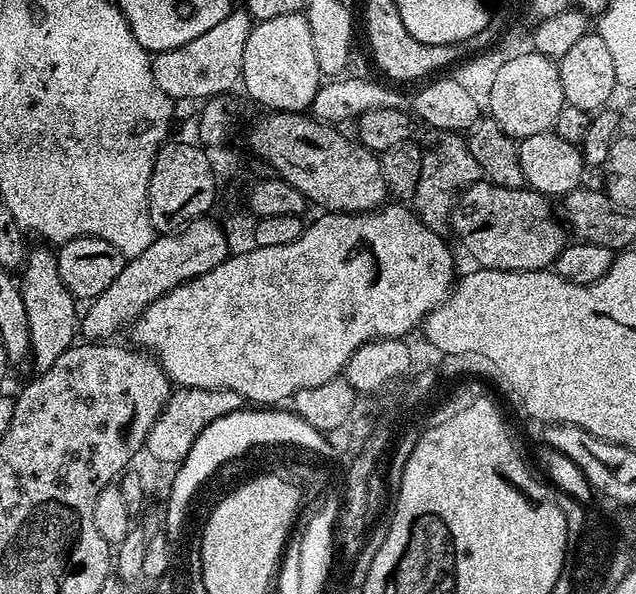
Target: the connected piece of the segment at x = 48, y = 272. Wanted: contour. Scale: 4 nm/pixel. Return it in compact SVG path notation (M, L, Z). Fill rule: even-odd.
M50 248L42 249L46 250L31 249L20 267L24 312L28 312L29 361L34 362L35 371L38 372L52 368L60 352L75 345L76 335L80 330L80 306L72 292L64 288L64 280L60 280L60 268L55 251Z

